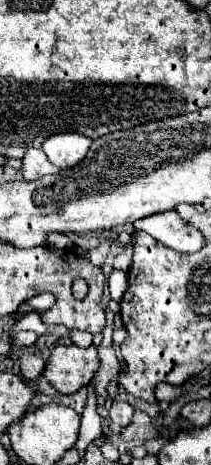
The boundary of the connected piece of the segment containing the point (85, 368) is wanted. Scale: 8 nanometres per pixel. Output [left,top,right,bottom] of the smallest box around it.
[42,344,100,394]

